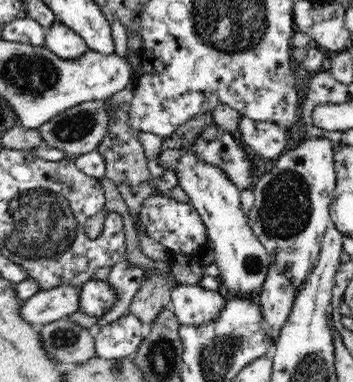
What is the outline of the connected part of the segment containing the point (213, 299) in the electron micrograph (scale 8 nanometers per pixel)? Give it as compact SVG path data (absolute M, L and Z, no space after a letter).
M173 284L171 300L175 315L182 325L200 326L220 317L225 295L202 285Z

